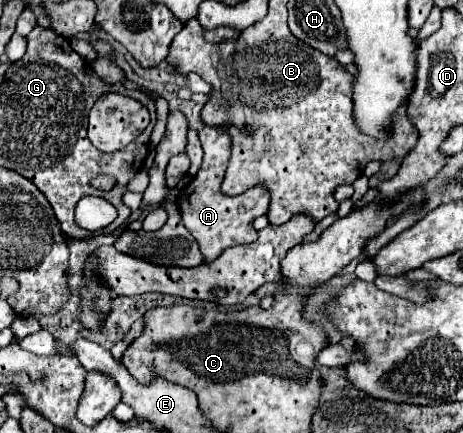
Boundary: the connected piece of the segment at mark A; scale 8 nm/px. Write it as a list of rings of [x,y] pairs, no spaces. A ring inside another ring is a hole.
[[[207,126],[199,132],[199,140],[205,150],[203,164],[201,164],[199,172],[195,174],[195,178],[177,196],[177,206],[181,210],[181,220],[183,220],[185,228],[193,234],[193,238],[197,240],[197,244],[201,248],[203,264],[209,264],[229,246],[255,242],[257,230],[253,228],[253,220],[261,214],[267,214],[269,198],[267,198],[267,190],[263,190],[261,186],[255,186],[233,198],[221,194],[219,186],[221,186],[221,180],[225,176],[225,168],[227,168],[227,162],[231,156],[231,140],[229,140],[227,132],[207,128]]]

